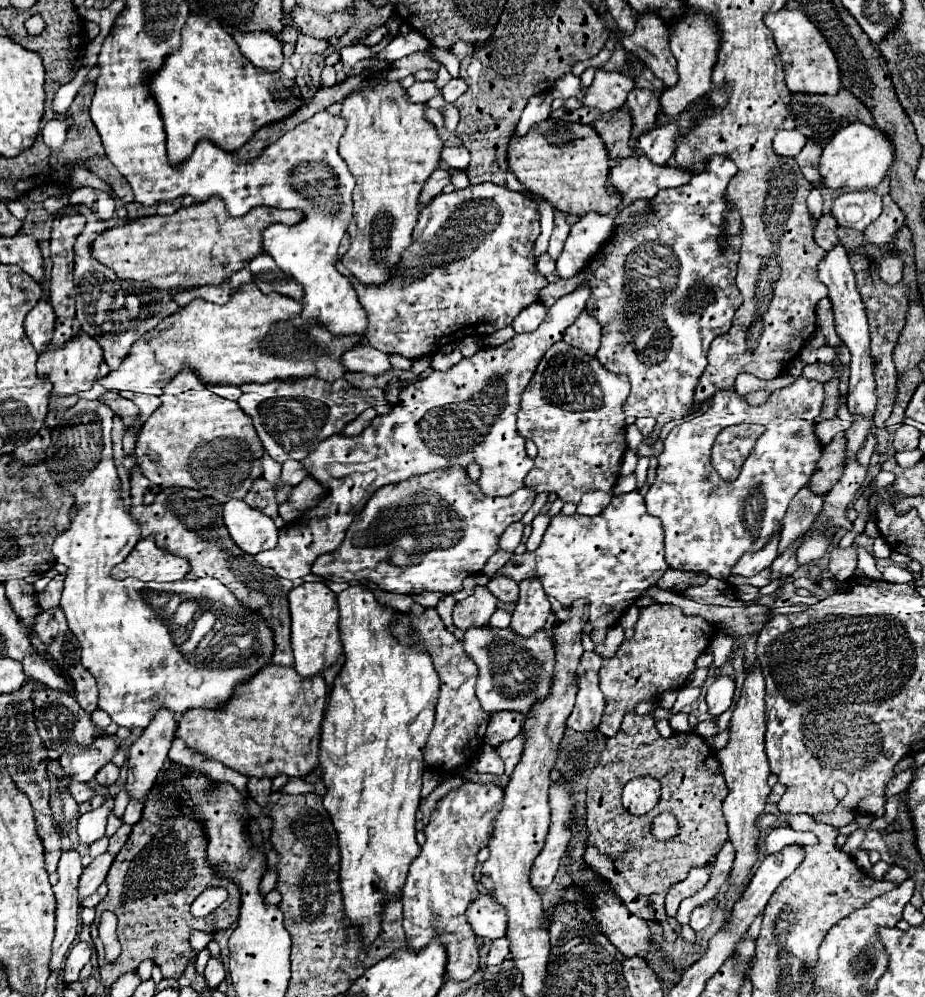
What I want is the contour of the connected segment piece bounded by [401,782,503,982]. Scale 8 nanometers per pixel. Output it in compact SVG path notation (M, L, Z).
M467 782L457 790L445 794L431 814L425 826L427 842L421 854L413 860L405 886L403 898L403 928L407 934L409 948L419 950L429 940L441 938L447 948L447 972L445 980L469 980L479 968L479 954L475 946L475 932L467 922L467 906L479 896L473 872L477 866L479 850L489 842L493 820L503 806L503 788L497 784L473 784Z

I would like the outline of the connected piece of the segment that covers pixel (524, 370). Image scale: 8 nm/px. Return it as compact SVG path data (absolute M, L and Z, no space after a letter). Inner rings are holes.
M579 286L575 292L559 298L549 308L547 318L535 332L515 334L509 342L505 342L497 348L483 348L475 356L463 358L451 370L431 372L425 380L419 380L419 382L403 388L399 402L393 406L393 410L387 416L377 416L359 436L351 438L345 434L335 434L335 436L327 438L327 442L321 442L305 460L301 460L301 464L311 478L315 478L319 484L323 484L327 488L327 498L323 498L323 502L315 510L309 510L307 514L293 520L299 524L285 526L279 532L277 546L271 550L259 552L255 556L255 560L261 566L273 568L281 578L299 580L311 572L311 564L321 554L333 552L343 542L347 526L351 526L355 514L359 514L359 510L363 510L363 506L367 504L367 498L371 498L371 494L375 494L375 490L379 490L381 486L387 486L387 484L407 480L407 478L423 474L423 472L447 468L451 464L459 464L465 468L467 464L477 462L481 466L481 478L477 484L481 486L483 494L487 494L487 496L509 496L515 490L519 490L523 486L523 478L533 468L533 460L525 454L525 438L517 432L517 426L515 426L521 394L527 388L545 350L561 340L567 326L571 326L575 322L575 318L585 310L589 296L591 296L591 290L587 286ZM335 462L343 464L343 468L345 468L343 474L341 472L337 474L337 470L331 472L331 466Z

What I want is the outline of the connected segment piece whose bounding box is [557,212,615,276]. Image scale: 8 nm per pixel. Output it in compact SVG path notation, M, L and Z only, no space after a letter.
M589 212L571 226L571 234L565 240L563 252L557 258L559 276L575 276L585 262L597 252L597 248L609 238L615 224L615 214Z

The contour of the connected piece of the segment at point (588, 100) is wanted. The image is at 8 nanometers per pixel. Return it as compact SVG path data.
M597 70L593 84L585 90L583 96L583 106L595 106L601 112L611 112L611 110L619 110L625 100L629 90L633 90L633 80L625 78L623 74L617 72L605 72L605 70Z

